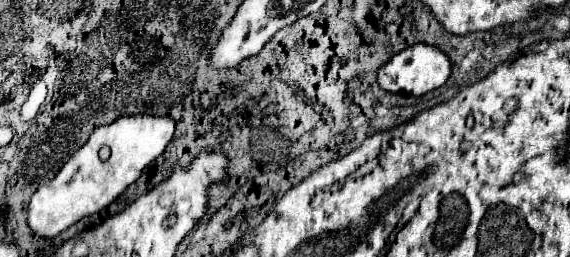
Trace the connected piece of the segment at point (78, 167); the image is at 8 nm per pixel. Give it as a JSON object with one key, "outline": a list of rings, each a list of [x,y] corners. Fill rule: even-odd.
{"outline":[[[126,114],[122,118],[118,118],[116,122],[112,124],[106,124],[106,126],[98,126],[88,142],[62,166],[62,170],[56,174],[56,178],[52,178],[48,184],[40,186],[32,200],[30,200],[30,206],[28,206],[28,226],[32,230],[34,236],[38,238],[54,238],[58,236],[60,232],[68,230],[72,224],[76,224],[80,218],[84,216],[90,216],[94,212],[100,212],[104,210],[108,204],[112,204],[132,182],[138,180],[138,176],[142,174],[142,170],[152,162],[156,160],[164,148],[168,146],[168,142],[172,140],[174,136],[174,130],[176,130],[176,120],[170,118],[170,116],[158,116],[158,114]],[[100,146],[108,146],[110,148],[110,158],[108,160],[102,160],[98,156],[100,152]]]}

